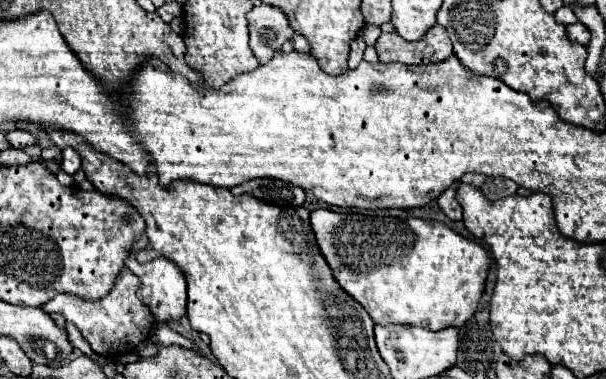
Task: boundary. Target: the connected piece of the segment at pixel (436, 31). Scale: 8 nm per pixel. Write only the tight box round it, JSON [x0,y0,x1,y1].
[375,24,453,64]

